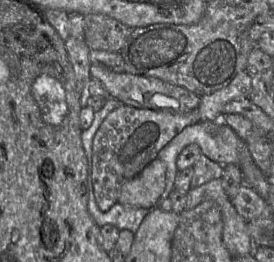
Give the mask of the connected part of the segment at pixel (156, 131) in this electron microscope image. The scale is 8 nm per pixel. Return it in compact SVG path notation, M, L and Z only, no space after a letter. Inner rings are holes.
M244 70L224 88L201 96L198 107L187 113L136 108L126 104L111 111L93 139L92 182L99 209L103 212L110 210L118 202L122 185L158 158L161 149L185 127L199 122L221 120L224 106L232 100L249 98L251 88L252 79L247 70Z

